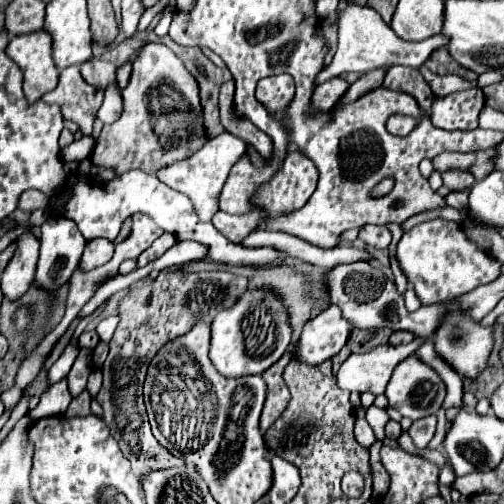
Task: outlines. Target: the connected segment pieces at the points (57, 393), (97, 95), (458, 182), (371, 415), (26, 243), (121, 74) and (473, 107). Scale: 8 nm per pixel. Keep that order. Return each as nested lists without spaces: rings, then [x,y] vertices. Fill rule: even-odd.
[[[67,379],[49,385],[49,389],[41,395],[39,405],[31,411],[31,415],[35,419],[43,419],[43,417],[57,417],[63,415],[67,411],[71,403],[71,395],[67,389]]]
[[[65,67],[59,77],[57,89],[43,95],[45,103],[61,107],[63,117],[77,123],[85,135],[91,135],[95,115],[103,101],[103,89],[97,89],[79,73],[79,67]]]
[[[451,169],[451,171],[445,171],[441,173],[443,175],[443,185],[447,185],[449,189],[453,191],[461,191],[461,189],[469,189],[475,179],[469,171],[459,171],[459,169]]]
[[[371,405],[371,407],[367,409],[365,419],[367,419],[367,421],[369,421],[369,425],[373,427],[375,435],[377,435],[377,437],[383,441],[383,439],[385,439],[383,429],[385,429],[385,425],[387,425],[387,421],[389,421],[387,411],[385,411],[385,409],[379,409],[379,407],[375,407],[375,405]]]
[[[25,233],[19,239],[19,249],[15,257],[9,261],[9,265],[3,271],[1,291],[5,299],[17,301],[27,293],[35,277],[37,257],[39,257],[39,241],[31,233]]]
[[[130,63],[118,67],[116,72],[116,81],[118,87],[121,90],[123,90],[127,86],[131,76],[131,72],[132,72],[132,65]]]
[[[471,87],[455,91],[443,99],[435,99],[431,123],[445,131],[471,131],[477,129],[479,113],[485,107],[482,89]]]

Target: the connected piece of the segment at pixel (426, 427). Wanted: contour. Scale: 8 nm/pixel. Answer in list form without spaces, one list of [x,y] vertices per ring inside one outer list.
[[[435,415],[413,421],[413,425],[409,427],[409,435],[411,435],[413,443],[417,447],[421,447],[421,449],[427,447],[429,441],[433,439],[433,435],[435,435],[435,425],[437,425],[437,417]]]

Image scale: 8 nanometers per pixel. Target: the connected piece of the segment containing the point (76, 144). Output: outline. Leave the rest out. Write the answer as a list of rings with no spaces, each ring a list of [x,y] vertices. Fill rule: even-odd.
[[[87,137],[73,141],[69,147],[65,147],[61,151],[61,161],[81,161],[93,151],[93,147],[95,147],[95,143],[87,143]]]

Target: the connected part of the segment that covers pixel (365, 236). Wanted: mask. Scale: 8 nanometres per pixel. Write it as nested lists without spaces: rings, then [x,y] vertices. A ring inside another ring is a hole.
[[[365,225],[359,233],[359,239],[375,249],[387,249],[391,243],[391,231],[381,225]]]

